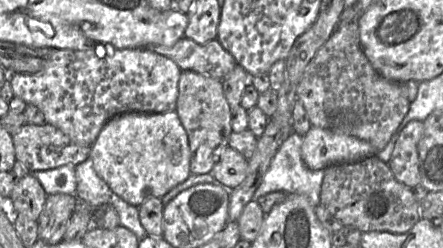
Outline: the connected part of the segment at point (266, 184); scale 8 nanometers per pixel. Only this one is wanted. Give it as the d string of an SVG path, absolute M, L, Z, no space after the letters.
M292 132L281 144L252 200L270 192L281 191L304 195L314 207L320 204L324 170L311 170L304 164L301 158L303 139L304 136Z

